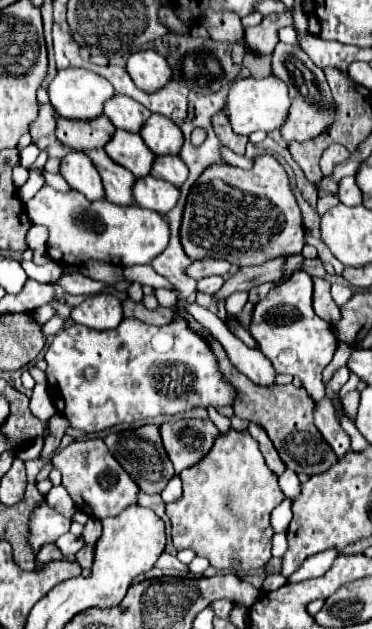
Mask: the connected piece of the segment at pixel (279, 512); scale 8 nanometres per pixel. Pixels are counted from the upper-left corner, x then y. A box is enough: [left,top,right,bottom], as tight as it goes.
[272,500,292,532]

